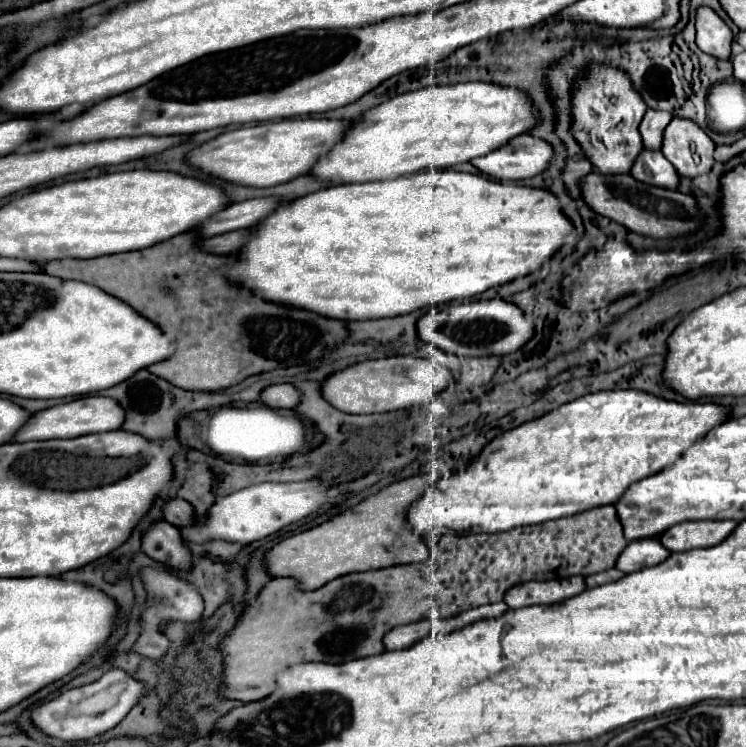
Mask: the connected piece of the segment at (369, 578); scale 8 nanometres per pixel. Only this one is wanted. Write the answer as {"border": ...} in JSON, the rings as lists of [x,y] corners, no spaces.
{"border":[[[614,505],[596,507],[574,517],[538,523],[532,527],[514,527],[502,533],[447,534],[442,537],[429,536],[425,540],[430,550],[436,550],[436,556],[433,555],[422,564],[350,573],[326,583],[316,591],[304,591],[294,581],[284,577],[272,579],[260,591],[256,601],[244,611],[240,625],[220,643],[220,649],[226,651],[226,697],[240,701],[260,701],[262,697],[268,697],[276,689],[276,675],[290,665],[302,663],[304,657],[306,661],[346,663],[352,659],[380,655],[384,653],[382,637],[390,629],[404,623],[416,623],[420,619],[448,619],[480,605],[498,603],[504,599],[504,593],[510,587],[522,581],[570,577],[580,573],[592,575],[604,571],[616,565],[616,559],[628,545]]]}

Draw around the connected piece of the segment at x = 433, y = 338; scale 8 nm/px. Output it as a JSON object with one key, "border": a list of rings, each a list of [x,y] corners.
{"border":[[[504,299],[468,301],[448,305],[442,311],[432,309],[418,321],[418,333],[426,343],[458,357],[502,357],[522,349],[534,335],[536,327],[528,315]]]}

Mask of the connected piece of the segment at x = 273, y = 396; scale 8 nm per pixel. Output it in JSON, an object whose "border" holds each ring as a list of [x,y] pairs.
{"border":[[[292,383],[270,385],[262,391],[262,403],[272,409],[294,409],[298,407],[298,401],[302,401],[302,393]]]}

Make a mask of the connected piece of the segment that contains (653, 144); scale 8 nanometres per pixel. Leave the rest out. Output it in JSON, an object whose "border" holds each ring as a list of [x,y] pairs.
{"border":[[[652,109],[646,111],[646,115],[640,123],[644,149],[662,149],[664,129],[670,123],[670,119],[672,119],[672,115],[666,111],[652,111]]]}

